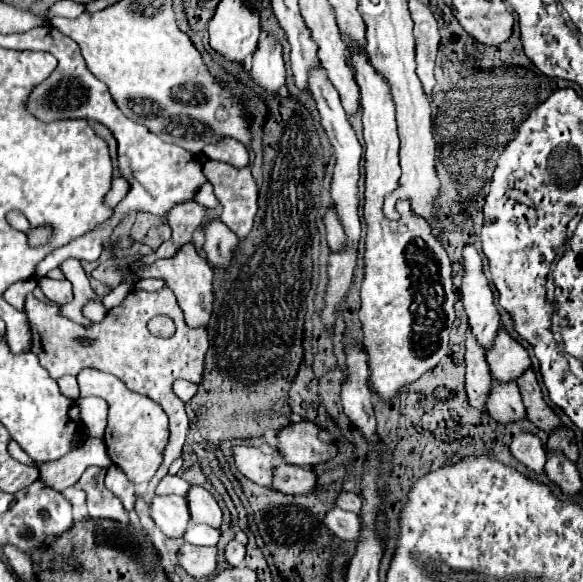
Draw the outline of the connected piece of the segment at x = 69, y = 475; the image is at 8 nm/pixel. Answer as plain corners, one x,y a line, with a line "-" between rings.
86,438
80,446
74,446
72,452
60,462
40,464
40,478
44,478
54,490
66,490
74,486
86,468
102,466
108,468
112,460
108,458
106,444
102,438

